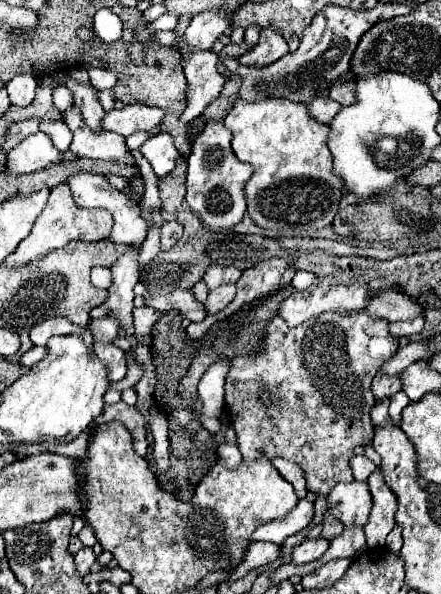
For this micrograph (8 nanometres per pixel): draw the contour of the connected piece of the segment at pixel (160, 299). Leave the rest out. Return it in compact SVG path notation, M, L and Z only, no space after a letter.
M174 290L172 294L166 296L154 296L152 300L148 300L148 304L160 312L168 312L168 310L178 310L182 312L190 322L200 322L204 320L206 312L204 306L192 296L190 290Z

